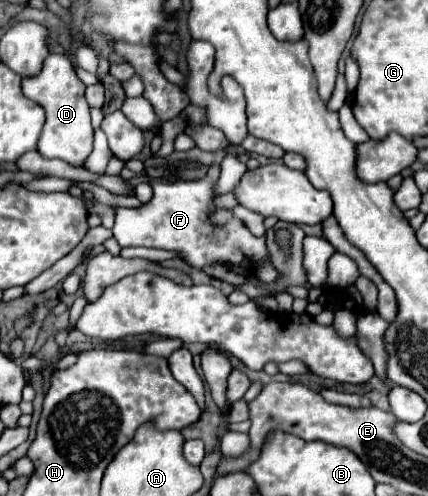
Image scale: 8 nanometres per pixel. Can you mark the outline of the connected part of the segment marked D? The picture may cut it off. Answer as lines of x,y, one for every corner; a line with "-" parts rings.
50,53
44,61
44,67
38,75
34,77
24,77
22,79
22,91
28,99
40,103
46,111
46,123
44,123
44,129
42,129
42,135
38,139
38,153
46,159
62,159
70,165
82,165
84,159
90,155
92,151
92,137
94,137
94,129
90,125
90,107
84,99
84,83
78,79
76,75
76,69
70,61
70,57
66,53

